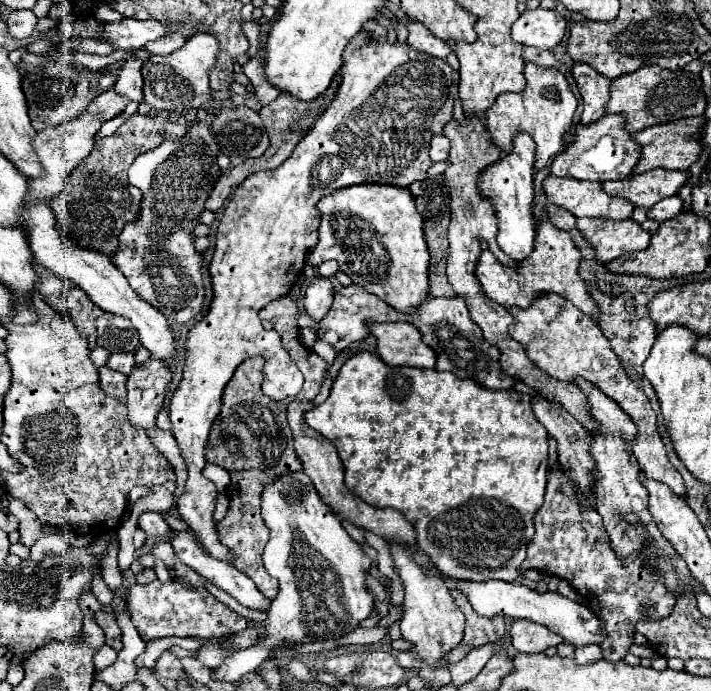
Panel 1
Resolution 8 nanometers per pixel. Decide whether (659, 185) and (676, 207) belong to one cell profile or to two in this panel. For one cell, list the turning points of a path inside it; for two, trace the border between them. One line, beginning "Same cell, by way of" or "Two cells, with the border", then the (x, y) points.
Two cells, with the border (649, 210), (656, 203), (662, 202), (662, 199), (667, 199), (672, 195), (678, 194)

